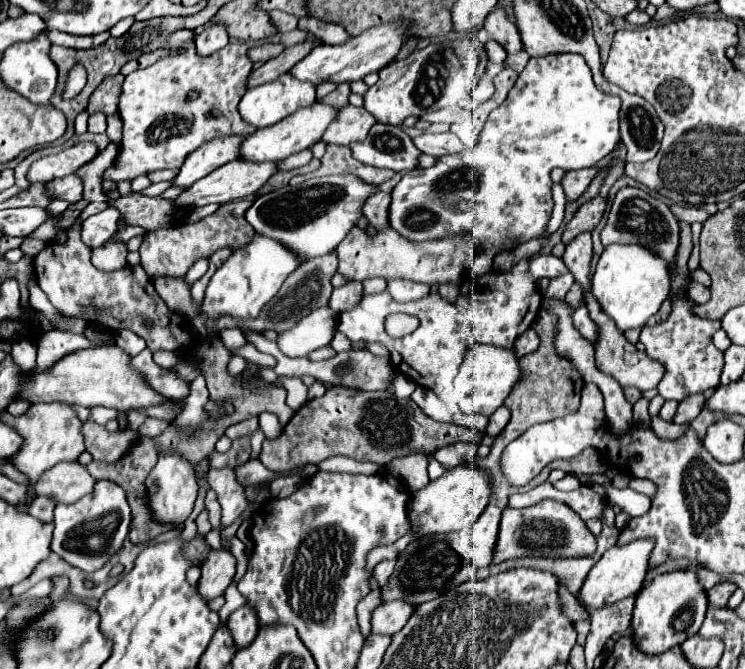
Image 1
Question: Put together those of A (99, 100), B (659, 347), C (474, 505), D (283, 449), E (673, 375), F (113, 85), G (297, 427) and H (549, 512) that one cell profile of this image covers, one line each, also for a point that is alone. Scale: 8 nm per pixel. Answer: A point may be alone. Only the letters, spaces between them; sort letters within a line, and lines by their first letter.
A F
B E
C
D G
H

